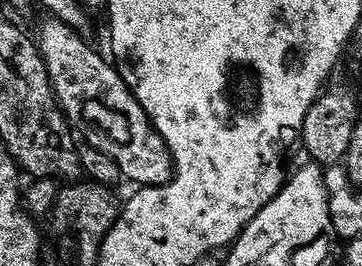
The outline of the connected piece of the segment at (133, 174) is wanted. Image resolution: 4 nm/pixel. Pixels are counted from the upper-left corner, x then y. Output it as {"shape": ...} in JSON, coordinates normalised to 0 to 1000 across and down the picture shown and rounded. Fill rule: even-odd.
{"shape":[[[127,60],[119,71],[105,98],[105,128],[99,124],[105,192],[127,244],[138,327],[149,335],[149,380],[157,383],[160,410],[182,432],[182,455],[218,508],[227,500],[238,515],[235,545],[260,549],[276,571],[309,586],[309,602],[320,602],[345,680],[373,684],[373,703],[381,707],[459,695],[481,662],[481,598],[470,590],[470,556],[453,541],[442,496],[414,455],[376,361],[343,316],[326,252],[312,229],[293,222],[290,233],[227,147],[229,132],[218,117],[202,113],[196,98],[146,60]]]}

